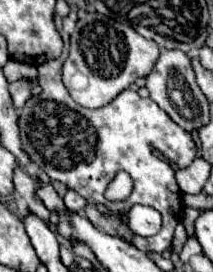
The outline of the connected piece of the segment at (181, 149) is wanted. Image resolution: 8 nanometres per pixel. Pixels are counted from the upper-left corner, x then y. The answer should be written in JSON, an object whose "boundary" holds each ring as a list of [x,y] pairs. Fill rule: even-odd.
{"boundary":[[[61,27],[59,33],[65,41],[65,49],[61,57],[39,67],[39,85],[43,91],[39,97],[31,97],[19,113],[23,149],[51,179],[65,183],[89,201],[83,213],[93,225],[97,225],[97,229],[121,237],[145,253],[163,253],[171,247],[173,231],[183,213],[183,193],[175,181],[175,169],[163,159],[181,159],[181,165],[189,165],[197,157],[195,141],[191,133],[181,129],[153,99],[143,99],[131,89],[125,89],[101,109],[85,109],[77,105],[61,81],[61,65],[69,55],[69,35]],[[119,171],[127,171],[131,175],[133,193],[125,201],[111,203],[103,193]],[[101,203],[117,213],[127,211],[135,203],[149,205],[161,213],[163,227],[153,237],[137,237],[119,219],[101,215],[97,209]]]}

